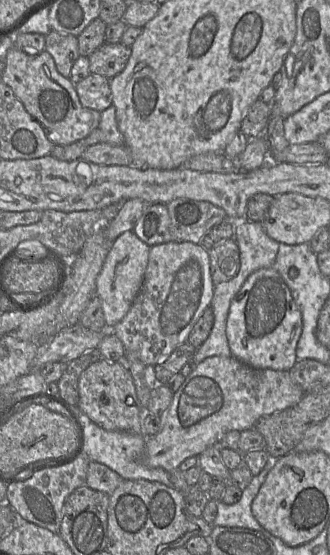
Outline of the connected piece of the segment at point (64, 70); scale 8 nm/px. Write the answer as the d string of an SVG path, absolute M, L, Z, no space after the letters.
M51 29L45 36L45 50L53 57L57 71L70 78L71 68L80 56L77 37Z

